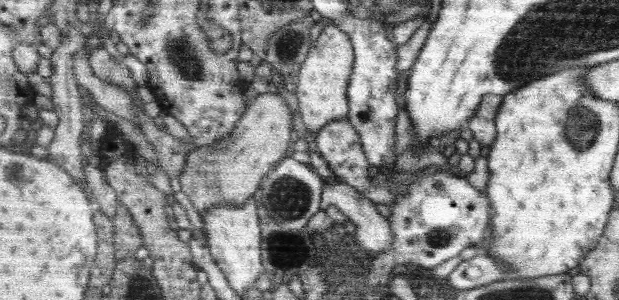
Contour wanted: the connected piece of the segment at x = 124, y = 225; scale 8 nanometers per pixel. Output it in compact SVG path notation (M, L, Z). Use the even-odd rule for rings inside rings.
M120 205L114 220L117 255L118 260L122 261L122 259L136 254L142 246L145 246L144 237L142 236L142 229L134 220L131 211L126 205Z

